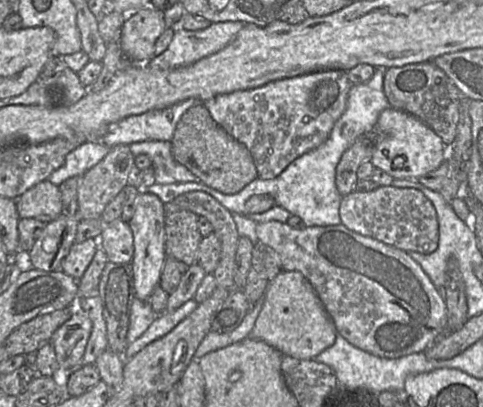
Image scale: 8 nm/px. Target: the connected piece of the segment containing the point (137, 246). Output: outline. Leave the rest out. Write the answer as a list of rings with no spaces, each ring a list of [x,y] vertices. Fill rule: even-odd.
[[[142,189],[135,199],[135,209],[128,222],[134,237],[132,259],[135,296],[149,301],[153,289],[160,283],[161,270],[167,257],[165,251],[165,210],[160,198]]]

